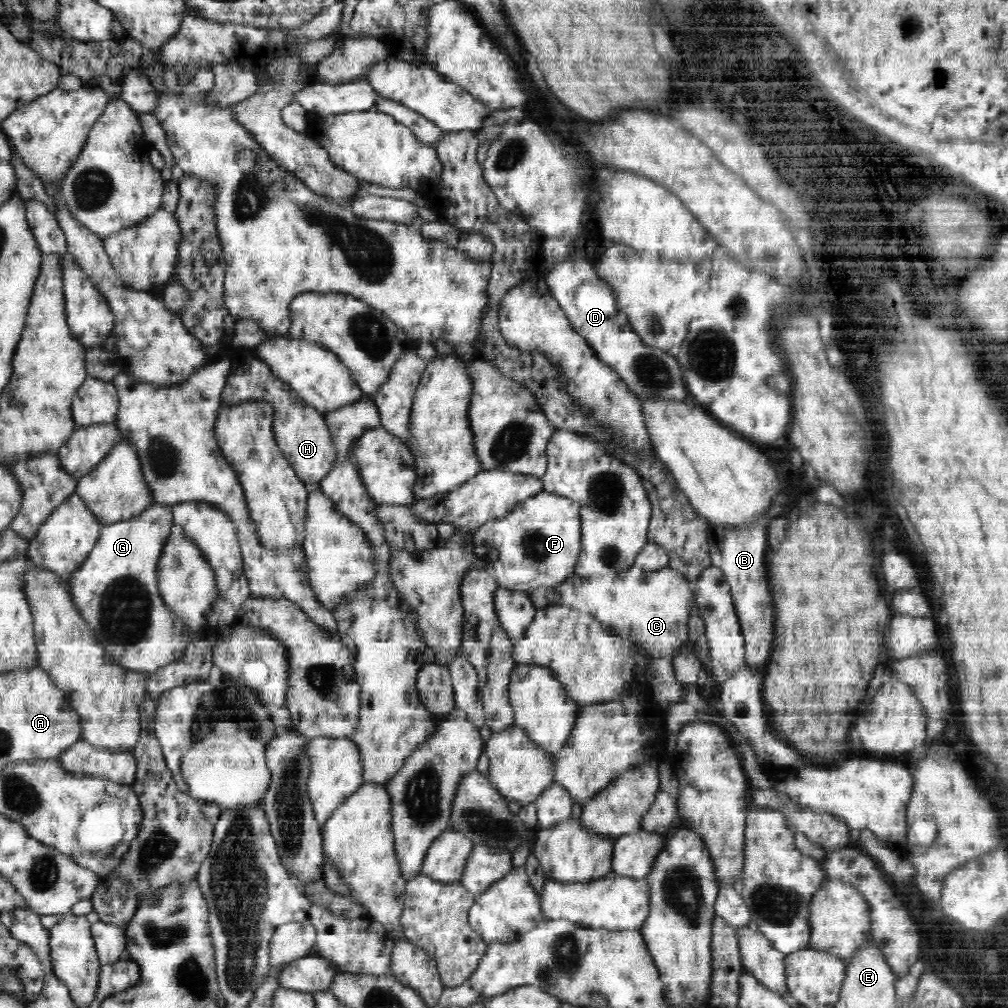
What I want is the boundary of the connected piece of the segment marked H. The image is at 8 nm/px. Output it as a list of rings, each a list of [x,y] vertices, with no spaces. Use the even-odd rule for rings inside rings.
[[[245,349],[238,358],[232,359],[231,372],[221,392],[221,404],[238,404],[240,401],[258,399],[273,404],[275,442],[284,458],[292,465],[298,479],[310,487],[317,486],[337,460],[337,449],[324,414],[304,403],[285,380],[278,378],[268,364],[256,357],[254,350]]]

